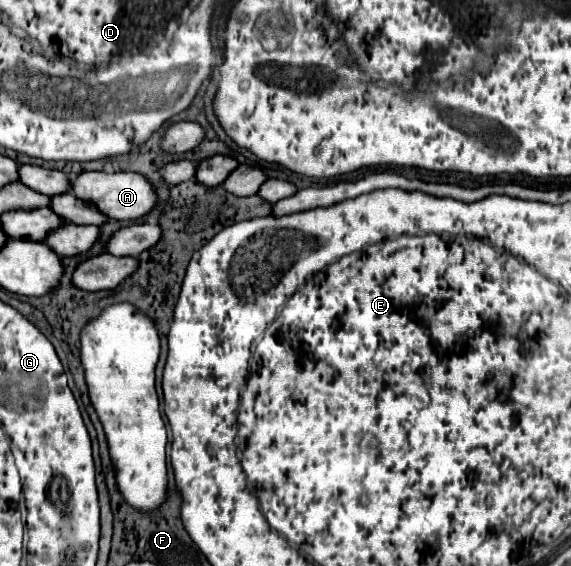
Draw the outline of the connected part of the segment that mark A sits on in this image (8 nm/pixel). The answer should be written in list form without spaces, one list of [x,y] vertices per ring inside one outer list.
[[[80,172],[76,178],[70,178],[70,190],[74,196],[94,204],[104,216],[114,220],[140,218],[156,204],[156,194],[150,182],[132,172]]]

